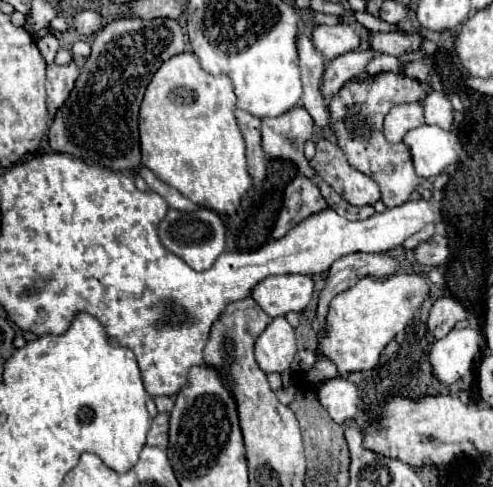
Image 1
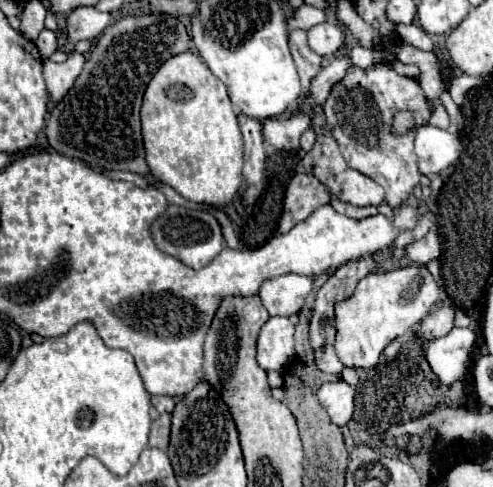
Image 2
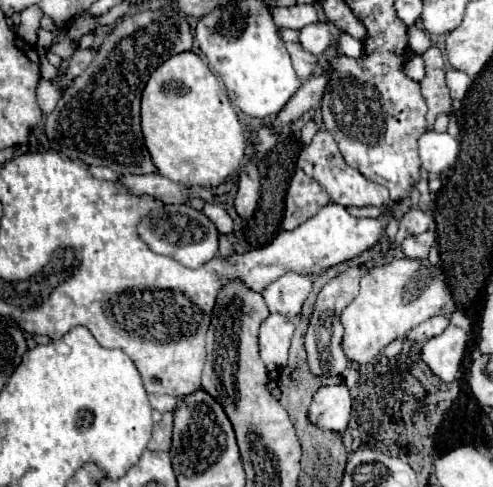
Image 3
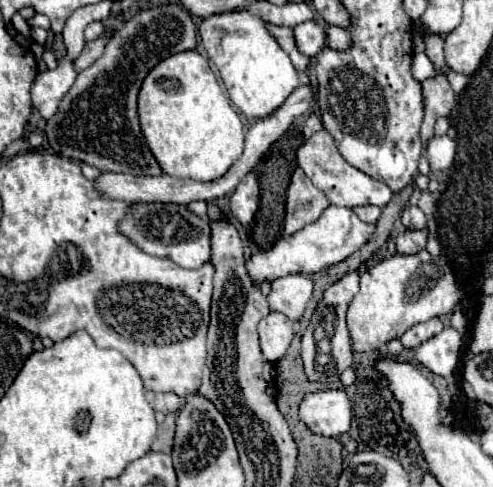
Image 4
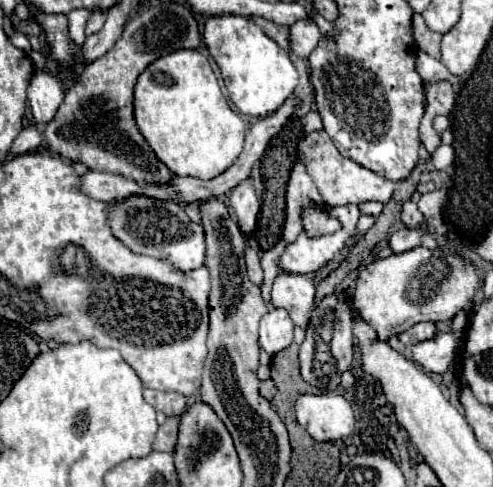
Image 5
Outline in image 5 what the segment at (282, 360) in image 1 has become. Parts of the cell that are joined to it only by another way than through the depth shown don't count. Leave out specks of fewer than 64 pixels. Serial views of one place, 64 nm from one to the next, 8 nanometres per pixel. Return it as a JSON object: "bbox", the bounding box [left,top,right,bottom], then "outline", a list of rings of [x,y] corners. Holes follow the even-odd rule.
{"bbox":[260,308,294,356],"outline":[[[270,308],[268,314],[260,320],[260,348],[268,356],[276,356],[280,350],[292,344],[294,324],[286,310]]]}

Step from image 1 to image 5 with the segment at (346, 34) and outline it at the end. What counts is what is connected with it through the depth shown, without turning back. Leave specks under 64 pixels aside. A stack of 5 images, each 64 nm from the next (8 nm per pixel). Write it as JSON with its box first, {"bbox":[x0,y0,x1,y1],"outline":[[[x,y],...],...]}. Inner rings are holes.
{"bbox":[290,18,322,58],"outline":[[[310,18],[290,26],[290,48],[298,58],[308,58],[320,40],[322,34]]]}

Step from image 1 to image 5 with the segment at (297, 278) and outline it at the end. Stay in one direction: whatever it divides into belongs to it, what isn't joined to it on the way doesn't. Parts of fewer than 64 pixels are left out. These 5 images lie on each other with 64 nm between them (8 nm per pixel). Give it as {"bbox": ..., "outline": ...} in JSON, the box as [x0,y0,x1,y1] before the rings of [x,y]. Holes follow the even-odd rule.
{"bbox":[272,274,314,328],"outline":[[[278,274],[272,288],[274,308],[284,308],[296,326],[306,328],[314,304],[314,282],[308,274]]]}

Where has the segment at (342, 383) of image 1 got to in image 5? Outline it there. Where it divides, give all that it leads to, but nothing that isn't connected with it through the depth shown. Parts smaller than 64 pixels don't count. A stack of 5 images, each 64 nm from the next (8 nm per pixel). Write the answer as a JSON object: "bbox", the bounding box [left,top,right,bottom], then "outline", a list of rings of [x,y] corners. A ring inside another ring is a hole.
{"bbox":[296,392,354,442],"outline":[[[336,392],[300,396],[296,400],[296,418],[300,426],[320,442],[346,438],[354,430],[354,414],[350,402]]]}

